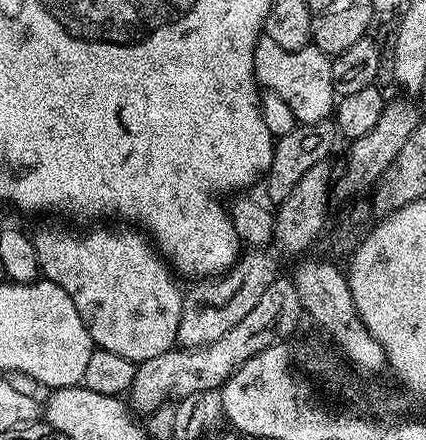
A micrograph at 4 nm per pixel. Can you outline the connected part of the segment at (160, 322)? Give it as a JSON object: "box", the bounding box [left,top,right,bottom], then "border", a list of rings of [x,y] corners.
{"box":[33,225,184,362],"border":[[[43,225],[36,233],[33,233],[33,240],[36,247],[37,259],[39,260],[39,272],[46,280],[57,283],[57,287],[61,287],[69,295],[69,299],[73,299],[73,307],[77,307],[77,315],[81,315],[81,323],[85,323],[85,327],[91,336],[92,346],[104,349],[105,351],[113,351],[113,355],[121,355],[121,359],[129,359],[133,362],[141,362],[145,359],[153,359],[156,355],[165,355],[165,351],[176,348],[179,336],[177,335],[177,327],[181,323],[181,313],[183,311],[183,295],[184,290],[179,289],[176,274],[173,272],[172,266],[168,264],[162,253],[155,248],[150,237],[146,233],[135,227],[119,227],[123,229],[95,229],[99,227],[91,227],[88,233],[78,233],[75,229],[66,229],[63,225]]]}

